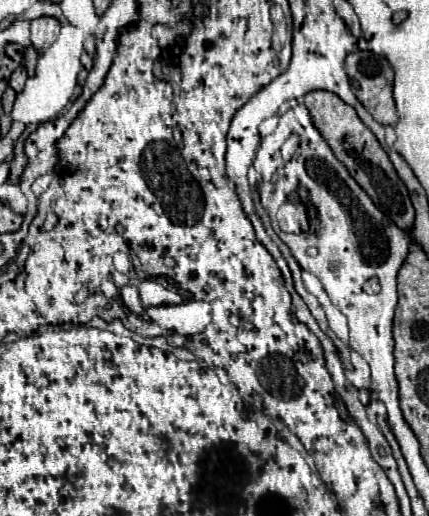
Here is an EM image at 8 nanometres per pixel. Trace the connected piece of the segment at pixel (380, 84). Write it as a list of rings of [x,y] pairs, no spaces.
[[[351,52],[345,70],[353,92],[367,112],[379,124],[397,124],[397,108],[393,100],[393,68],[385,56],[373,52]]]

